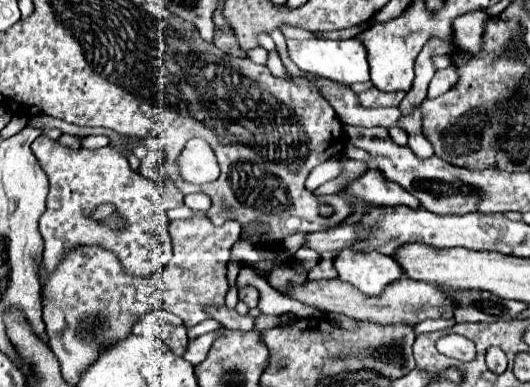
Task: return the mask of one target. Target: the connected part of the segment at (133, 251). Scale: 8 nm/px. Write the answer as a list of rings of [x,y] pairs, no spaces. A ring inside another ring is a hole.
[[[41,134],[31,145],[31,149],[45,173],[49,173],[49,195],[46,211],[39,220],[39,231],[45,241],[45,267],[49,273],[57,267],[63,255],[73,249],[73,245],[103,245],[117,253],[127,273],[137,277],[147,277],[171,259],[171,239],[167,235],[167,215],[155,207],[159,195],[157,183],[143,179],[131,167],[127,157],[123,157],[111,145],[101,149],[67,149],[57,141]],[[113,203],[117,213],[127,219],[127,229],[113,231],[101,227],[99,221],[91,219],[89,213],[101,205]]]

